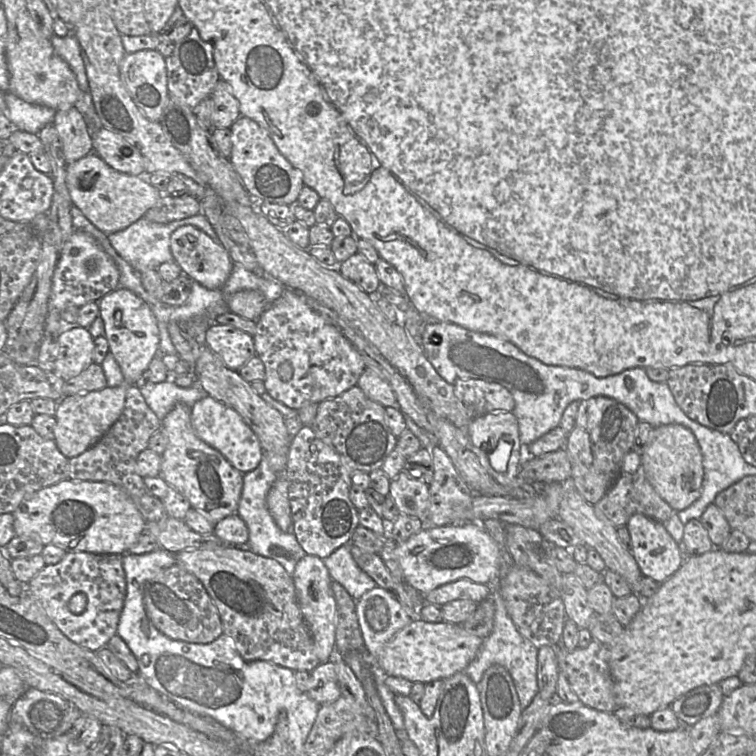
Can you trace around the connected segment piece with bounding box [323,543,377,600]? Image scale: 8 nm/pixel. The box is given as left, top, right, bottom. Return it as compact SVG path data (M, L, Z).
M347 543L339 547L323 561L331 579L341 584L354 600L358 600L377 584L357 565L351 554L351 545Z

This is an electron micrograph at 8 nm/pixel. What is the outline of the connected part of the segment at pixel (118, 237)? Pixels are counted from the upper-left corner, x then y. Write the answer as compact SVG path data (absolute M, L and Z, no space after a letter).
M203 213L175 220L169 223L156 223L141 217L127 228L108 235L108 239L116 252L127 261L138 273L148 269L157 269L161 264L174 260L170 250L170 238L172 233L179 227L192 225L206 233L215 243L221 243L218 236Z

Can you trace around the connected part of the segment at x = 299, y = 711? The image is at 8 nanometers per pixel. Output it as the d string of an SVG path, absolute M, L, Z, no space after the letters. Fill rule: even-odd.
M158 548L140 555L130 553L122 555L126 595L117 634L126 642L136 657L138 663L137 679L141 679L185 710L212 717L247 741L262 742L268 739L275 731L279 713L285 710L288 715L289 738L294 743L294 747L304 747L321 705L307 693L298 689L295 671L268 661L245 661L236 650L234 640L225 634L208 644L189 643L165 636L149 620L143 602L144 586L159 572L176 563L175 554Z

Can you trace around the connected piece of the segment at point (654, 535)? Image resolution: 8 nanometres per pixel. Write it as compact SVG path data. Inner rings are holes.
M634 514L626 526L632 541L631 553L643 576L663 583L680 568L683 558L679 546L661 522Z

